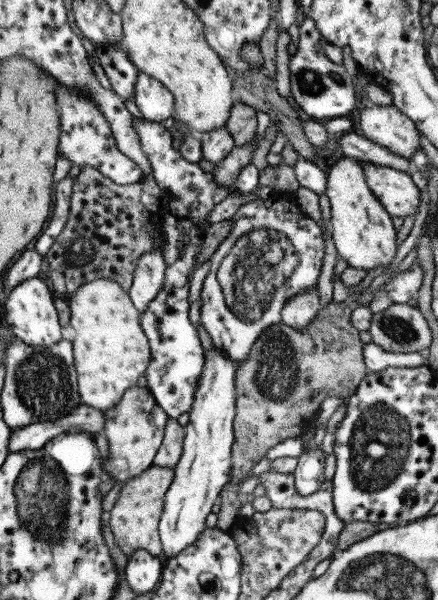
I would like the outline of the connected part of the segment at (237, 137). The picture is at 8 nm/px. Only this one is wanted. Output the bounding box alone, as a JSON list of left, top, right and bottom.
[225,103,257,148]

